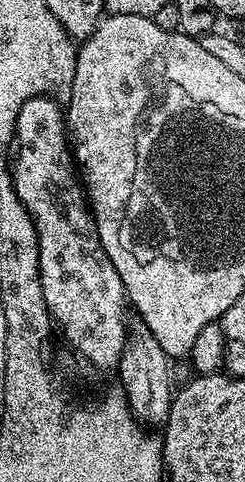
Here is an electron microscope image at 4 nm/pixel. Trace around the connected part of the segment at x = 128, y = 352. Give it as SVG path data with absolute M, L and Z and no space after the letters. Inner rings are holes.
M130 312L126 316L126 343L122 349L122 355L116 367L116 375L122 383L120 389L126 395L126 403L130 411L134 413L134 419L143 427L161 427L166 421L170 411L170 366L171 359L166 357L164 348L156 344L156 336L144 324L140 315Z

